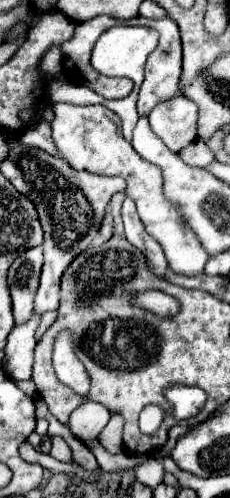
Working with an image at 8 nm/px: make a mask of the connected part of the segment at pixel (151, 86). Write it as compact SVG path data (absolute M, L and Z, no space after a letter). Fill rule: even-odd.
M134 17L124 21L126 25L142 25L142 27L152 27L160 33L160 45L150 53L146 61L146 77L140 87L140 97L138 97L138 113L148 115L158 103L172 99L178 93L178 81L182 73L182 45L180 45L180 31L178 25L170 19L144 19L144 17Z

